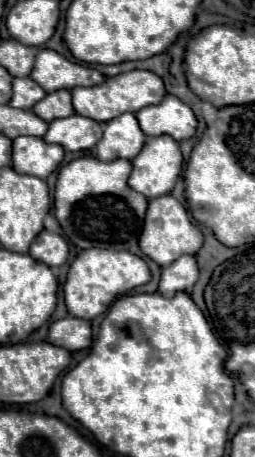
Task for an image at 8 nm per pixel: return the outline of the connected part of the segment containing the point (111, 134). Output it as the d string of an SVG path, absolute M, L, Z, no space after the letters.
M121 114L105 124L103 138L97 142L97 158L111 162L115 158L131 160L143 148L145 134L139 128L135 114Z

